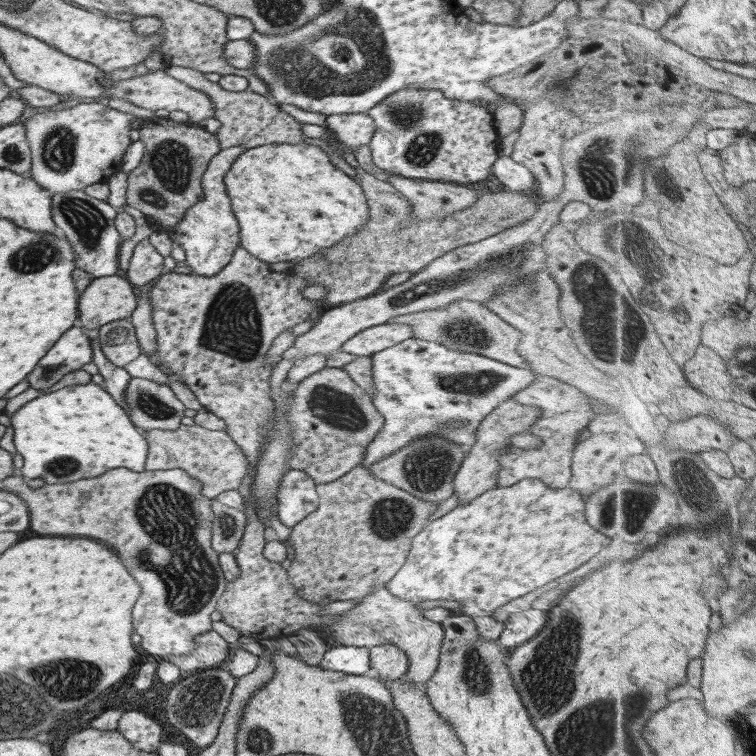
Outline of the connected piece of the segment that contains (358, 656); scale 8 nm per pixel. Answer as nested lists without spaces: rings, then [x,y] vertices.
[[[352,645],[329,648],[319,666],[332,672],[363,675],[370,668],[369,649]]]

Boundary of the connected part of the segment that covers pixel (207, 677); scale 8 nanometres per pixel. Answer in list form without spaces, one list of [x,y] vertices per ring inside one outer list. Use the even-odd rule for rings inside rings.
[[[210,668],[196,671],[189,677],[176,681],[166,700],[166,718],[176,726],[189,742],[205,749],[210,746],[219,731],[228,703],[236,686],[236,677],[224,668]]]

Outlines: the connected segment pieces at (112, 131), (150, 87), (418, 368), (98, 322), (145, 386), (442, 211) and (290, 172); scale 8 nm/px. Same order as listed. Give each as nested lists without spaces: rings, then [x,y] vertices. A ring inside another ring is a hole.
[[[104,102],[80,103],[64,110],[46,110],[22,117],[31,150],[30,175],[52,194],[84,190],[90,184],[107,181],[122,169],[123,156],[132,144],[130,124],[136,116],[112,109]]]
[[[162,69],[152,70],[152,72],[144,75],[114,82],[112,90],[110,90],[110,97],[128,100],[134,106],[140,106],[140,108],[147,108],[148,110],[156,111],[162,108],[162,110],[168,110],[169,113],[173,110],[182,110],[188,115],[189,123],[194,124],[208,118],[215,118],[216,115],[214,103],[208,97],[208,94],[178,81]]]
[[[410,338],[372,357],[372,376],[377,389],[372,402],[384,417],[384,424],[376,438],[368,444],[365,460],[360,465],[370,468],[372,463],[410,445],[414,439],[424,435],[448,437],[466,450],[476,443],[476,429],[502,401],[516,396],[535,380],[536,373],[530,368],[516,368],[480,354],[455,352],[436,342]]]
[[[122,273],[94,278],[78,298],[81,328],[87,333],[131,317],[137,306],[136,287]]]
[[[131,378],[124,399],[130,420],[141,430],[176,430],[186,407],[168,385],[147,379]]]
[[[389,174],[388,182],[412,203],[414,219],[443,219],[470,207],[480,193],[453,182],[409,179]]]
[[[264,144],[246,149],[224,176],[232,211],[240,223],[240,242],[254,258],[268,262],[292,261],[295,265],[302,260],[326,250],[352,234],[358,234],[368,222],[370,209],[365,191],[350,176],[339,170],[330,160],[329,154],[319,146],[300,144]]]

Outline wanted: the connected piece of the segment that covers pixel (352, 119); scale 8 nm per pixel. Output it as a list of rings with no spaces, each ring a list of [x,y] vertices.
[[[367,113],[327,116],[326,123],[324,140],[328,142],[334,137],[353,154],[358,147],[369,144],[376,130],[373,119]]]

